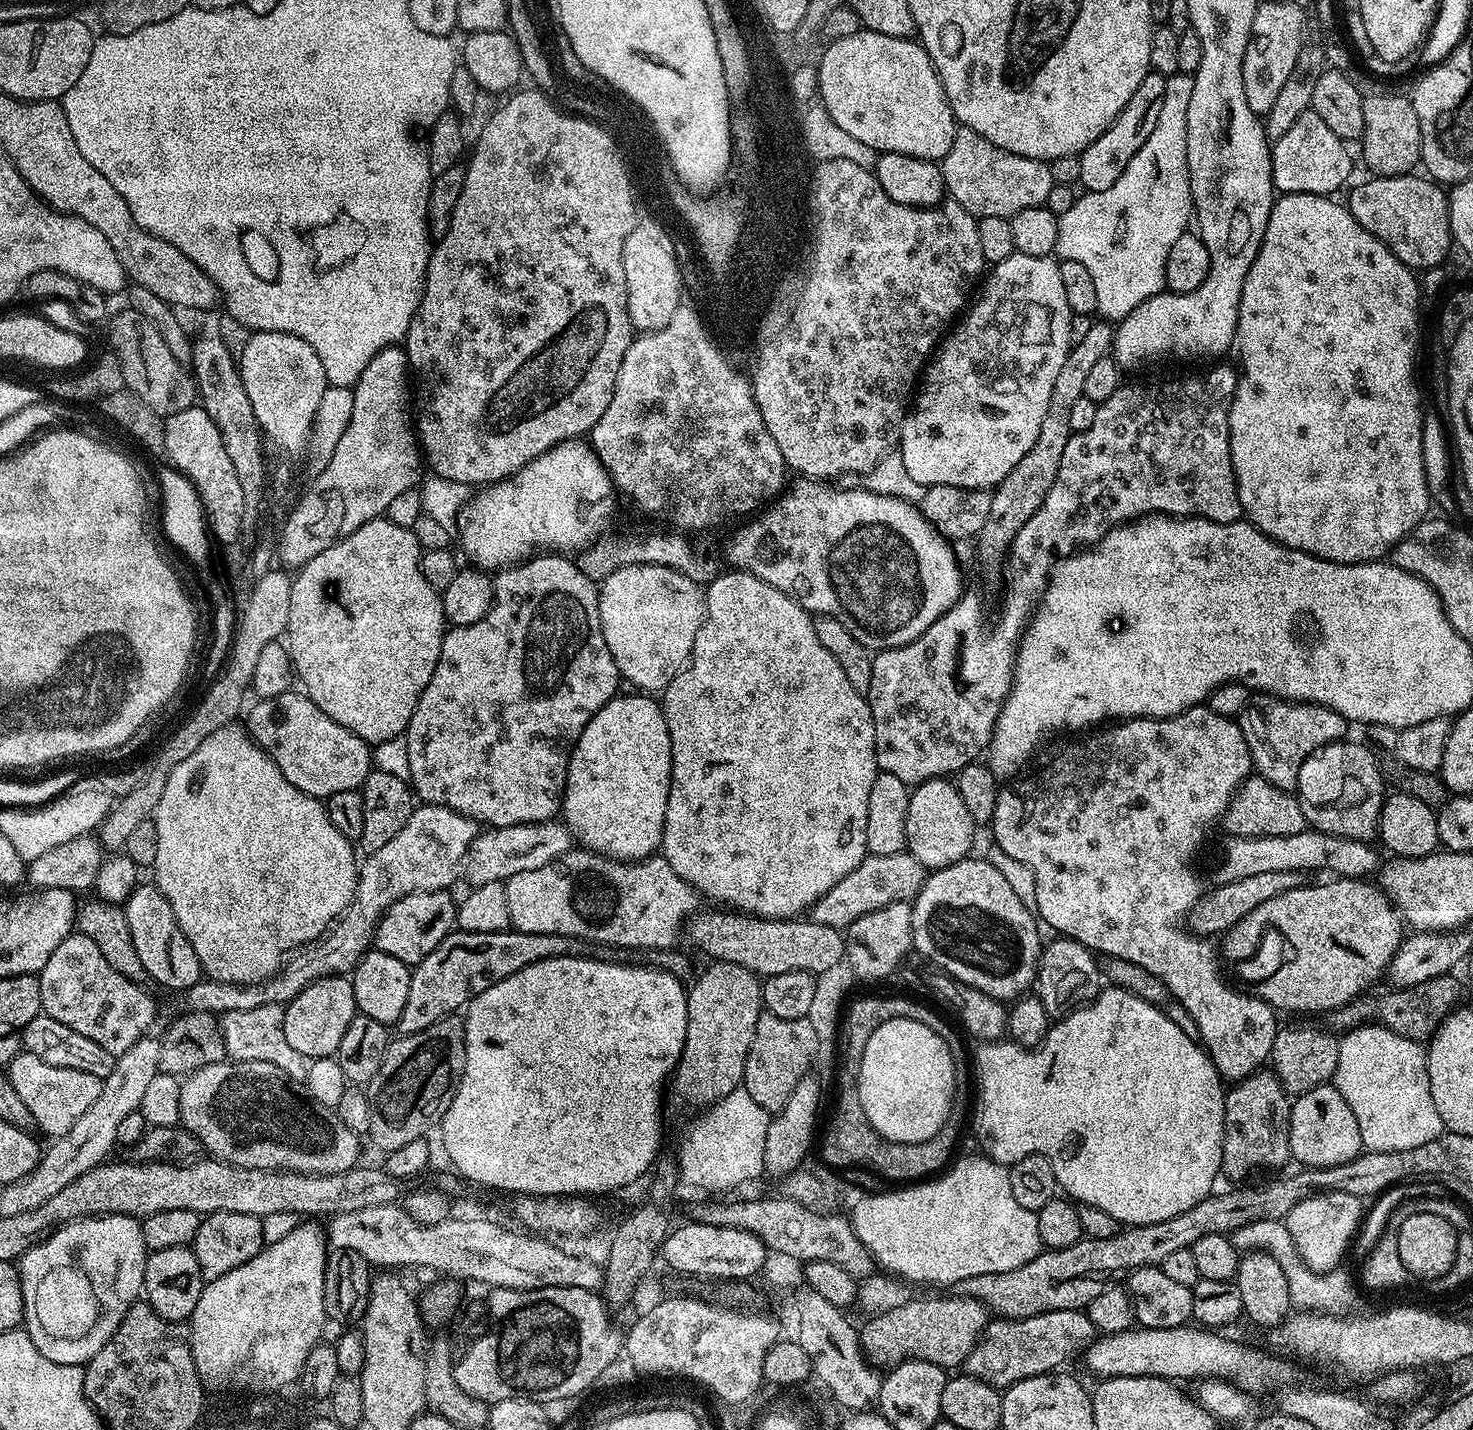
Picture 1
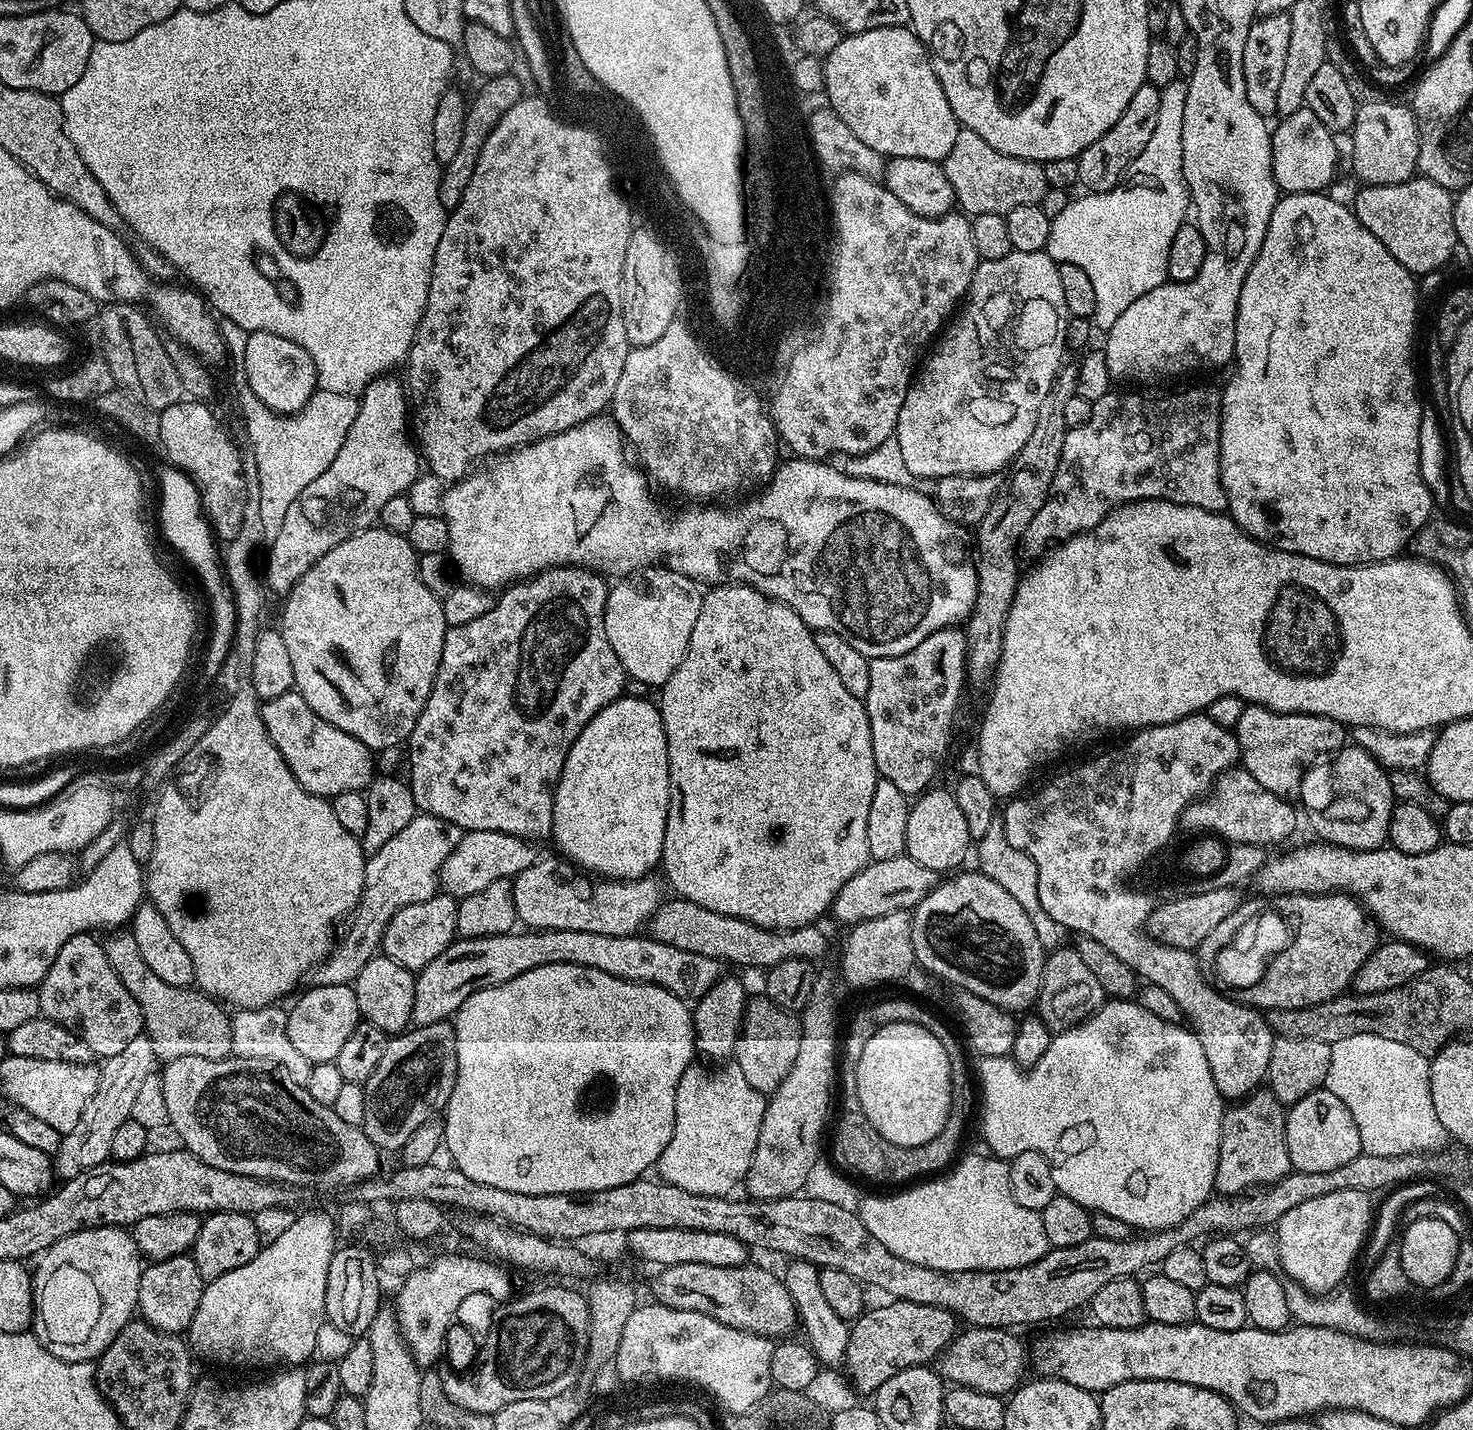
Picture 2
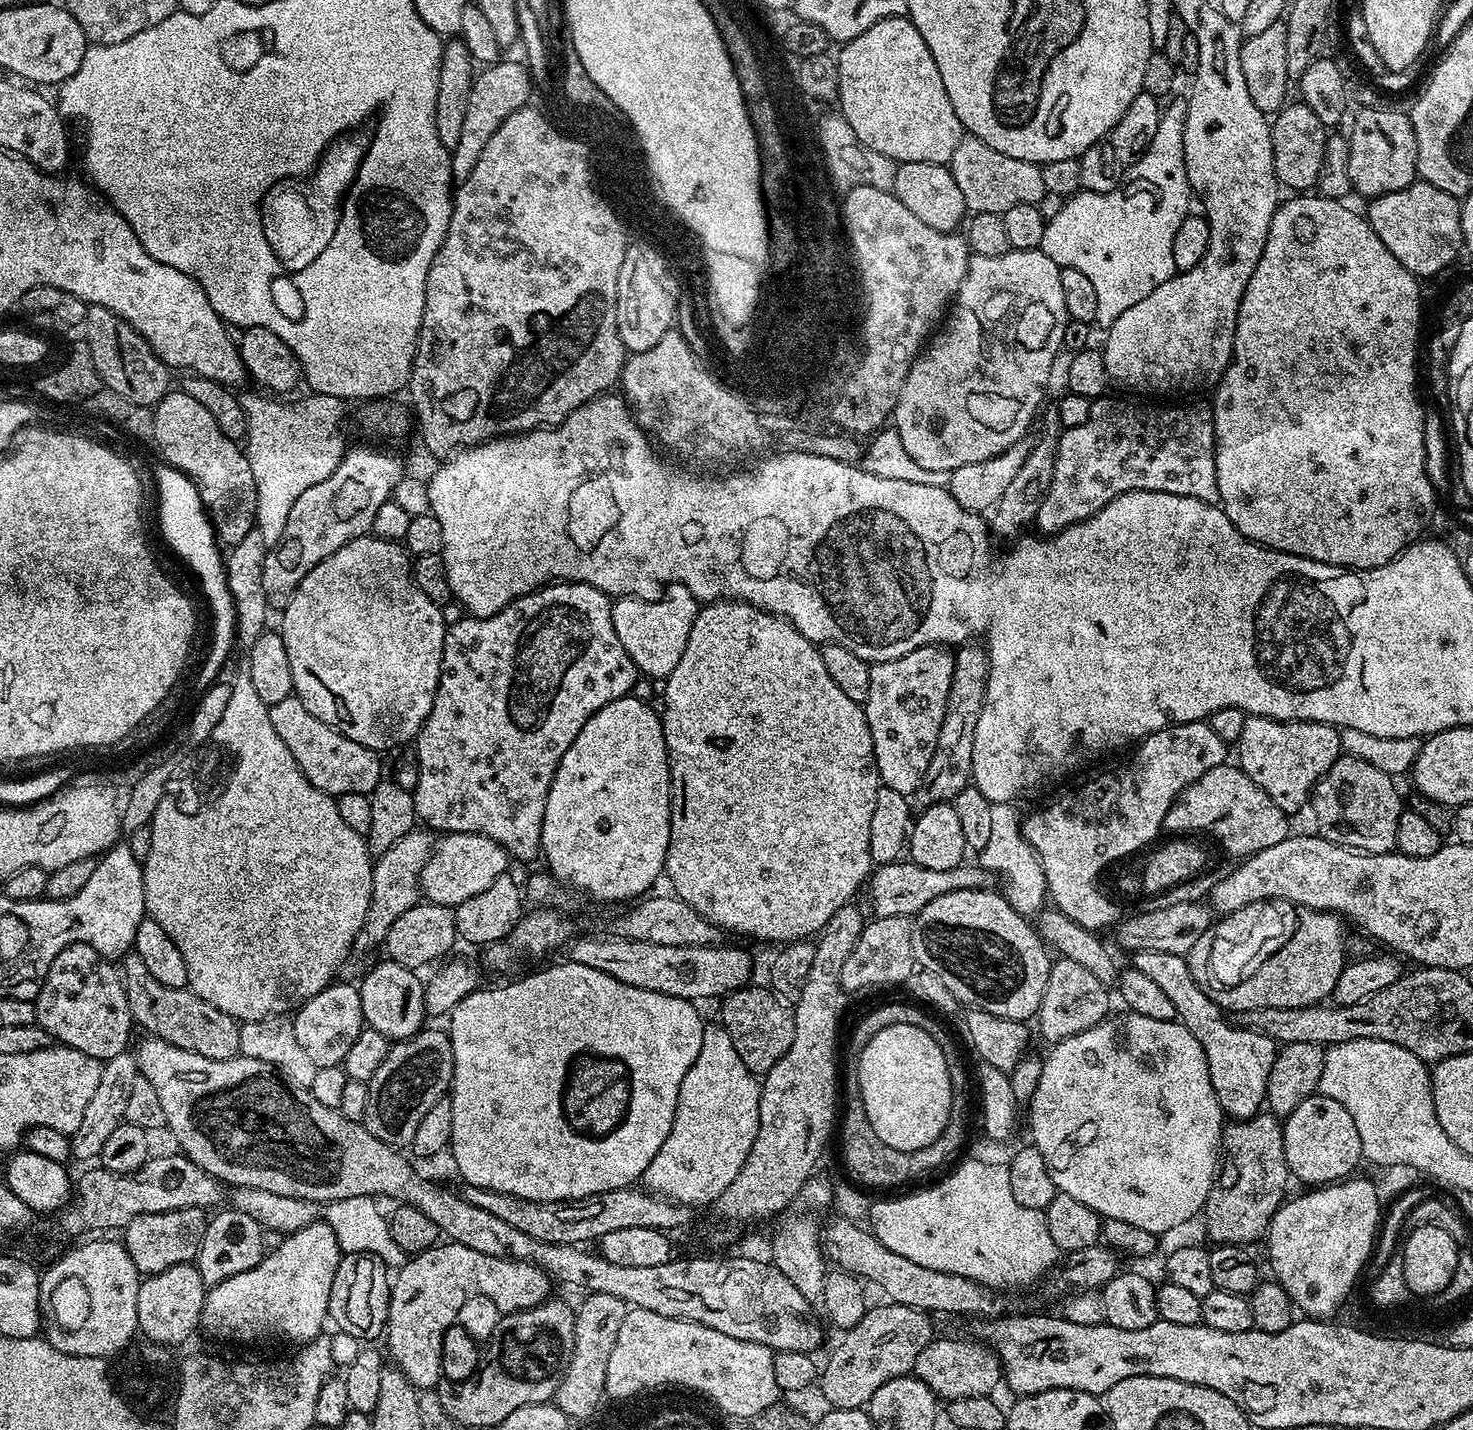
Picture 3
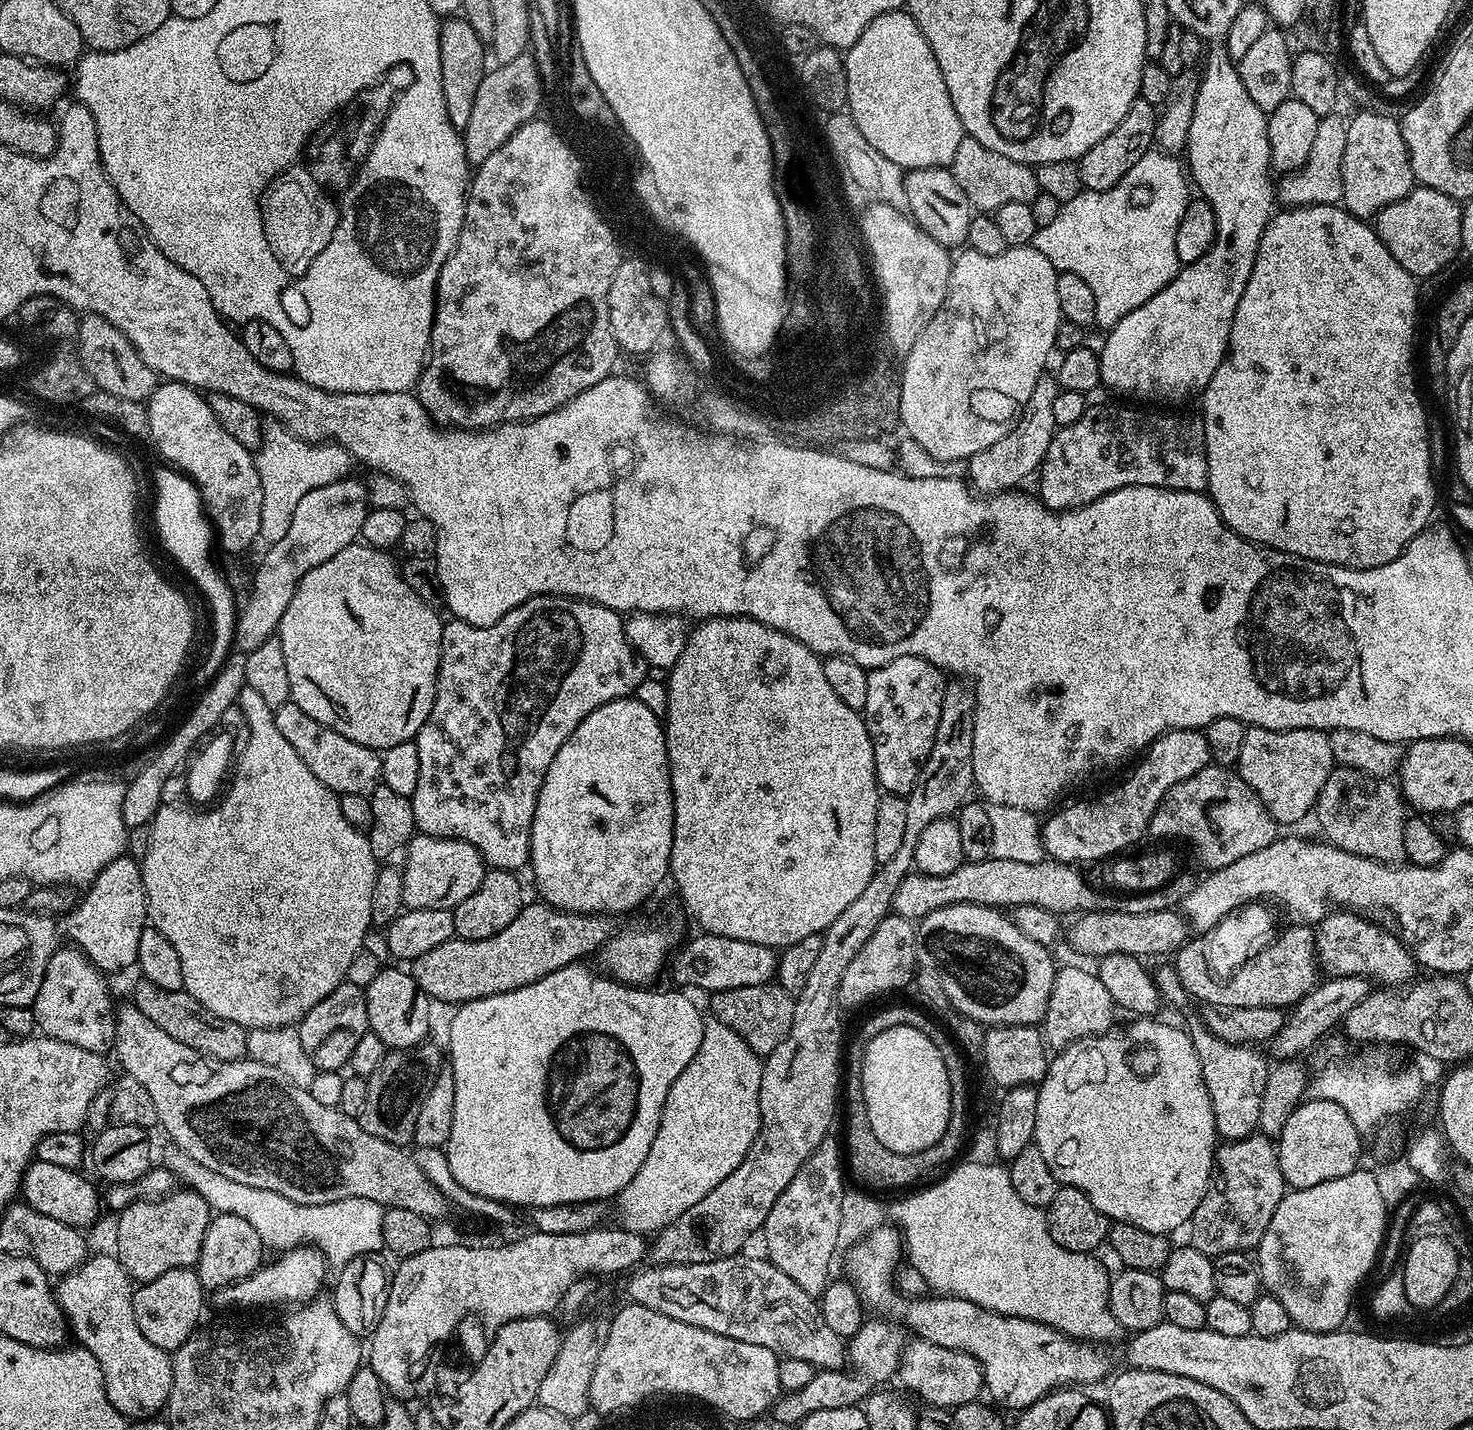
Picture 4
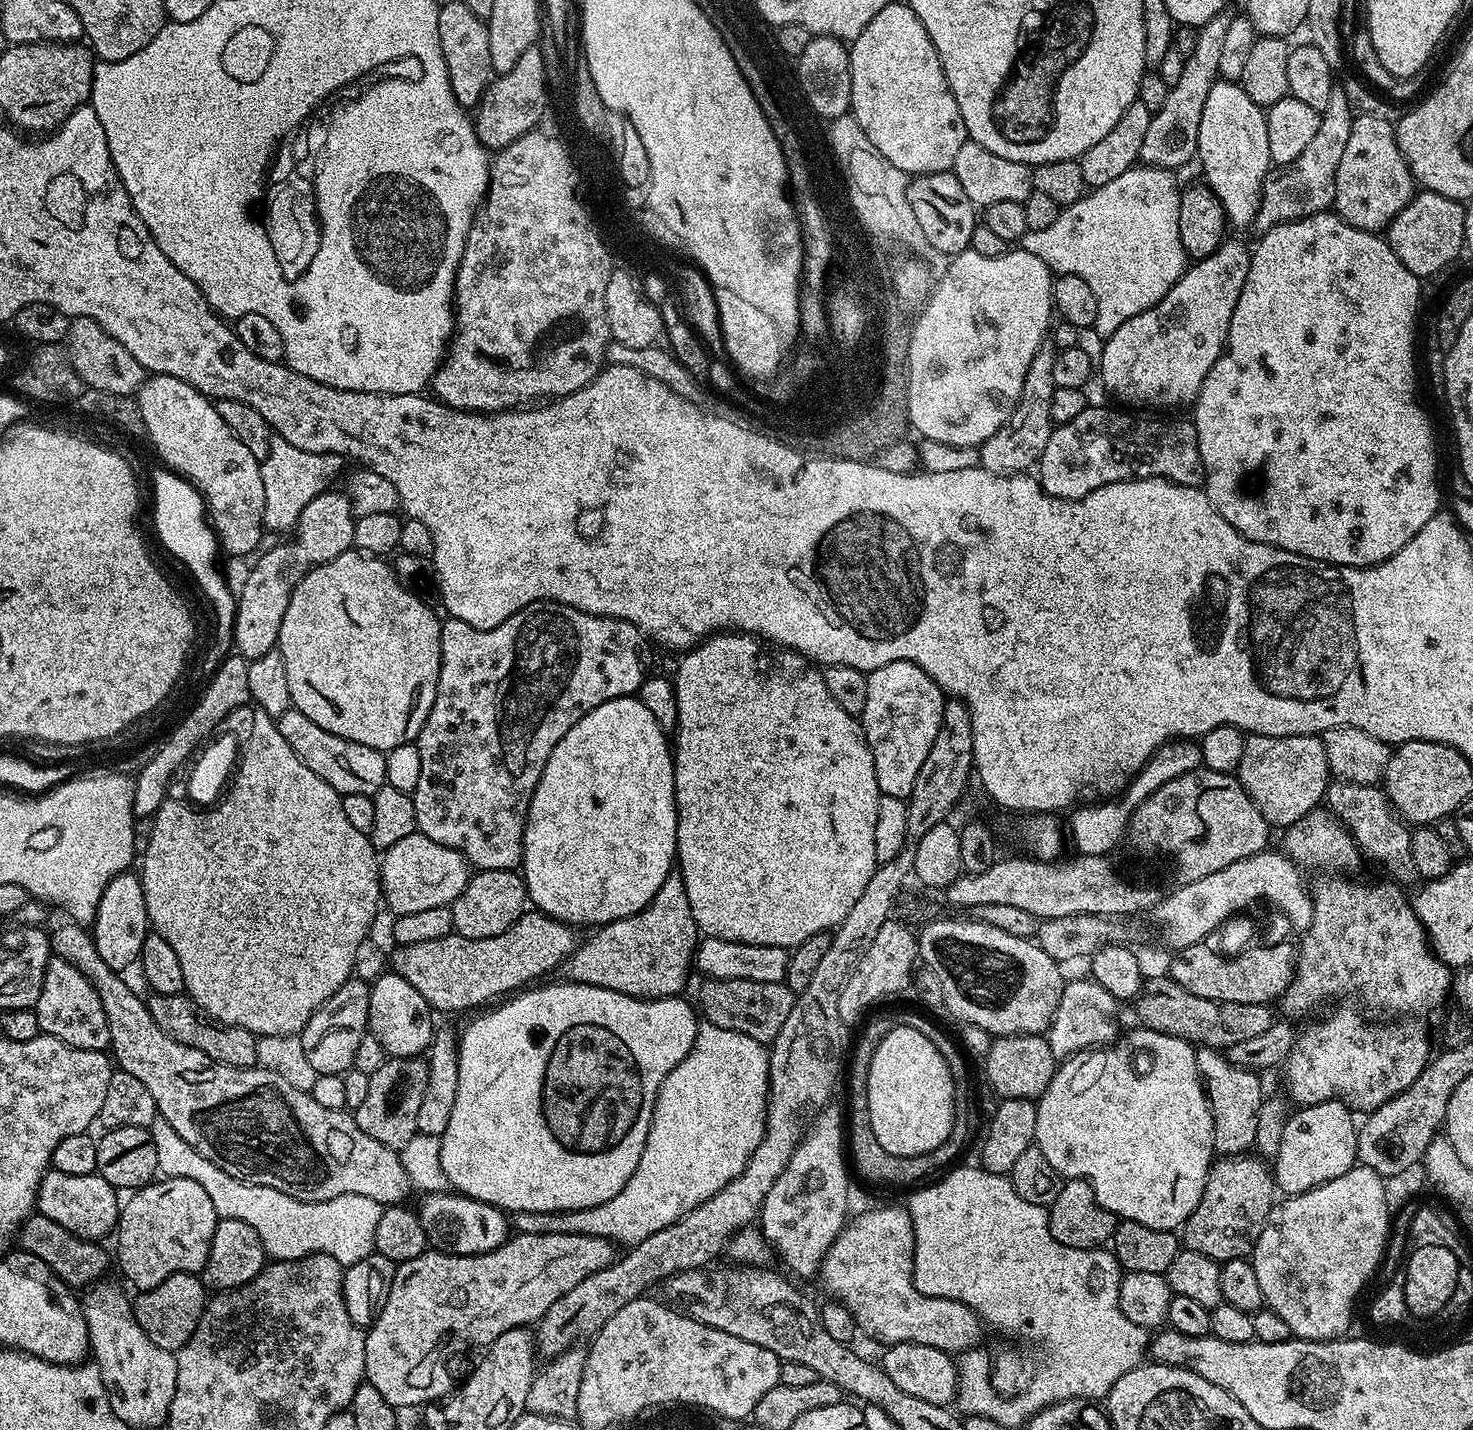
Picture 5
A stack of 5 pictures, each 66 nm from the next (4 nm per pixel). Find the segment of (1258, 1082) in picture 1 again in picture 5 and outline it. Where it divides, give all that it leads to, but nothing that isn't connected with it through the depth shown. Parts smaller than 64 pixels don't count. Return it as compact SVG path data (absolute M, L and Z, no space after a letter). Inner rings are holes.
M1241 1154L1213 1159L1202 1198L1182 1229L1183 1247L1198 1250L1198 1254L1217 1262L1251 1257L1258 1234L1262 1234L1262 1226L1272 1213L1272 1195L1277 1192L1273 1169L1261 1157Z

